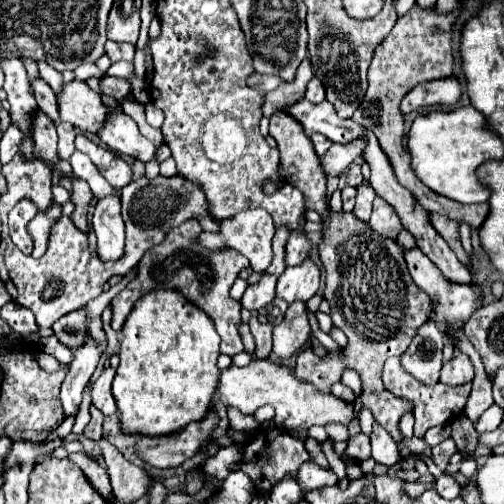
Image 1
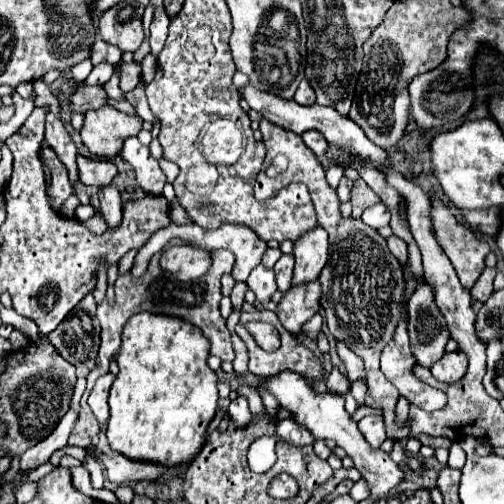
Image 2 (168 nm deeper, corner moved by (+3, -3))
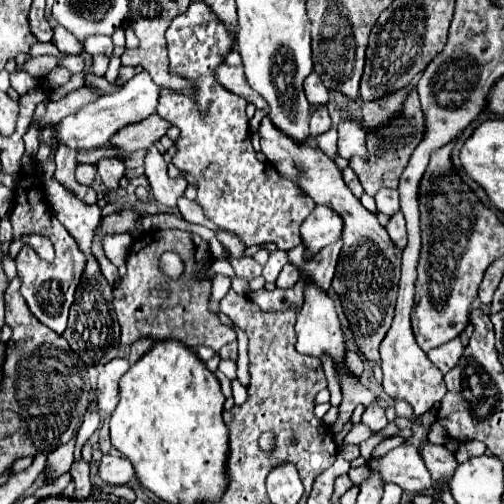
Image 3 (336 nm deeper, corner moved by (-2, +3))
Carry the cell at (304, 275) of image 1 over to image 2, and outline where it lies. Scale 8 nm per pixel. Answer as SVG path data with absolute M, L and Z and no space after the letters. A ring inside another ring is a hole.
M319 225L307 235L299 237L293 249L295 271L293 271L291 285L311 283L313 279L317 279L323 265L327 263L327 253L329 253L327 233Z

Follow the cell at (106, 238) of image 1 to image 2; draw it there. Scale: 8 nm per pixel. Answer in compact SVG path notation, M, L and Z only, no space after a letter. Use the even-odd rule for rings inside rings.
M113 185L103 187L101 193L99 193L99 199L101 199L99 211L101 211L107 227L109 227L109 229L117 229L117 227L121 225L121 219L123 219L123 217L121 217L123 201L121 201L119 191L117 191Z

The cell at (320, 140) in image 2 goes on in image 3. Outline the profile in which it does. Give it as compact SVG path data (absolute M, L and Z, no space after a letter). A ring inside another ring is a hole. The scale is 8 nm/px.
M318 105L318 109L312 113L312 119L310 119L310 135L316 137L328 129L330 129L328 109L326 109L326 105Z

